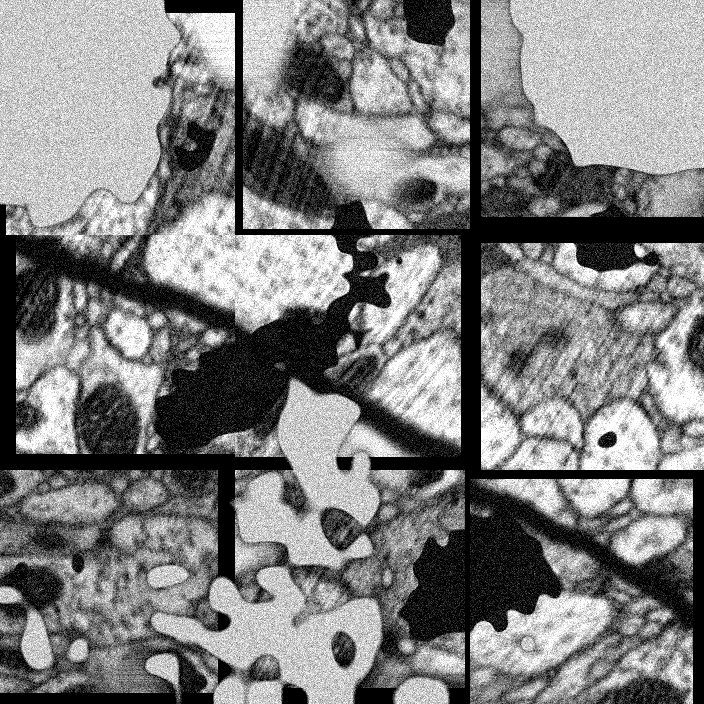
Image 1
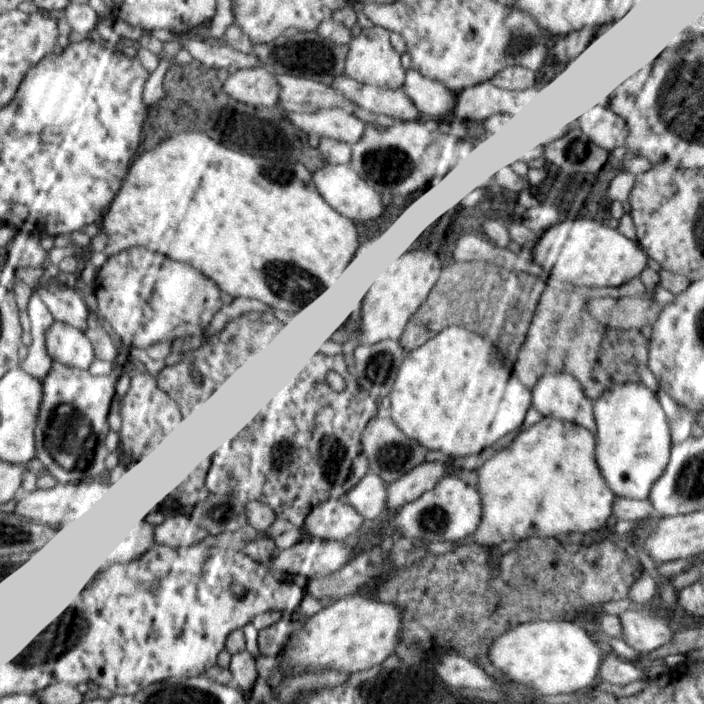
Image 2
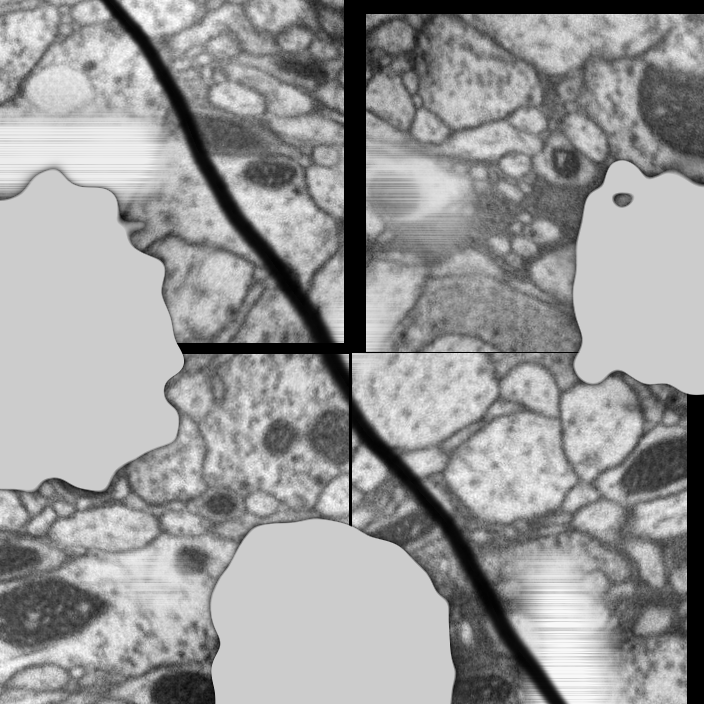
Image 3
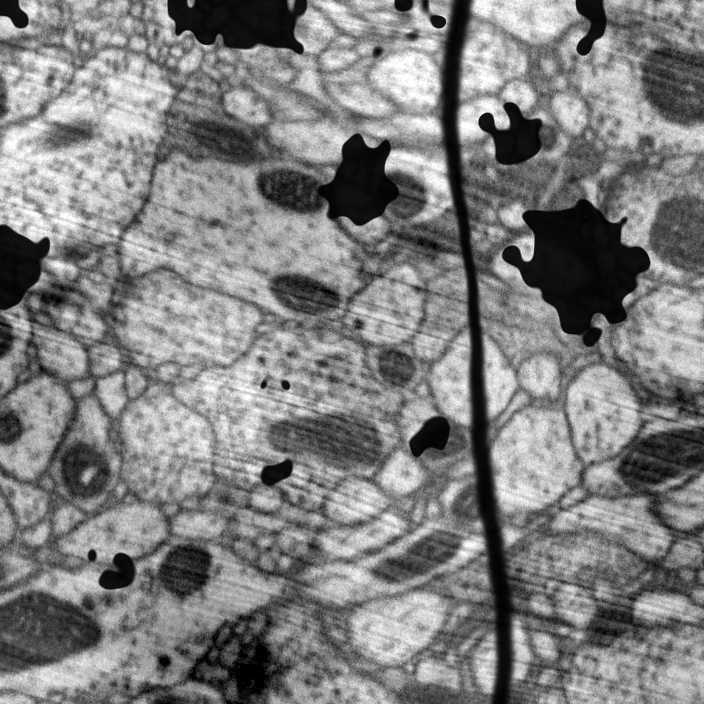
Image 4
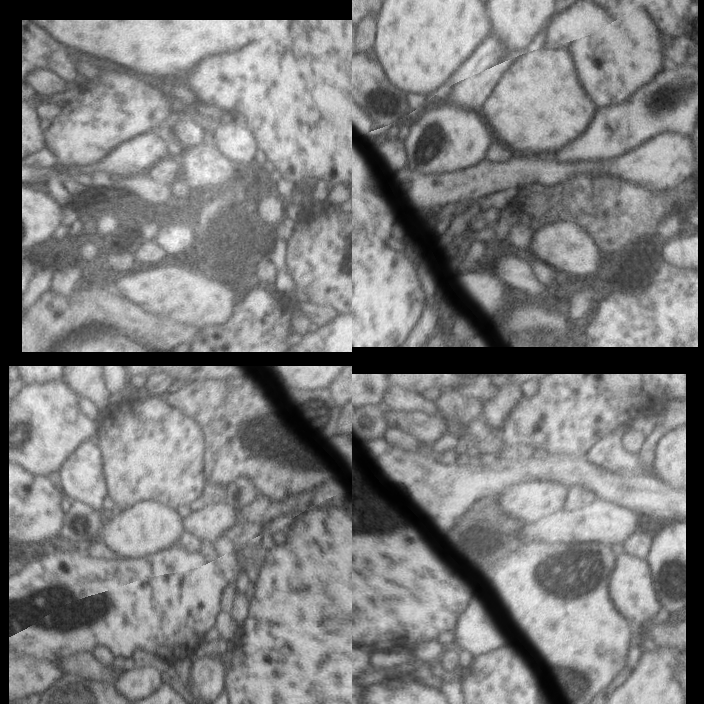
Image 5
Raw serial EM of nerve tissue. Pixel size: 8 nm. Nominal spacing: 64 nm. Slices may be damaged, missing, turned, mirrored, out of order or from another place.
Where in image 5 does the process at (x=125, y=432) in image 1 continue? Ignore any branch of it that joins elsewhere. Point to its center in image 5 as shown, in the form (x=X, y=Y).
(x=83, y=478)

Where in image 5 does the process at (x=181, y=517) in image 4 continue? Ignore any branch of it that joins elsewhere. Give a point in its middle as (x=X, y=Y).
(x=213, y=521)

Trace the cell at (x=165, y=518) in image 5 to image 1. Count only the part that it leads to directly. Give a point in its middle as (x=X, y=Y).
(x=81, y=502)

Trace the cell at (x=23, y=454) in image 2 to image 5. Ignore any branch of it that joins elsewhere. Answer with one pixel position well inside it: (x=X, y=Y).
(x=38, y=431)

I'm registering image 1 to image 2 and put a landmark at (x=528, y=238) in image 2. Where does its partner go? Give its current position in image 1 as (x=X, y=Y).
(x=536, y=250)

